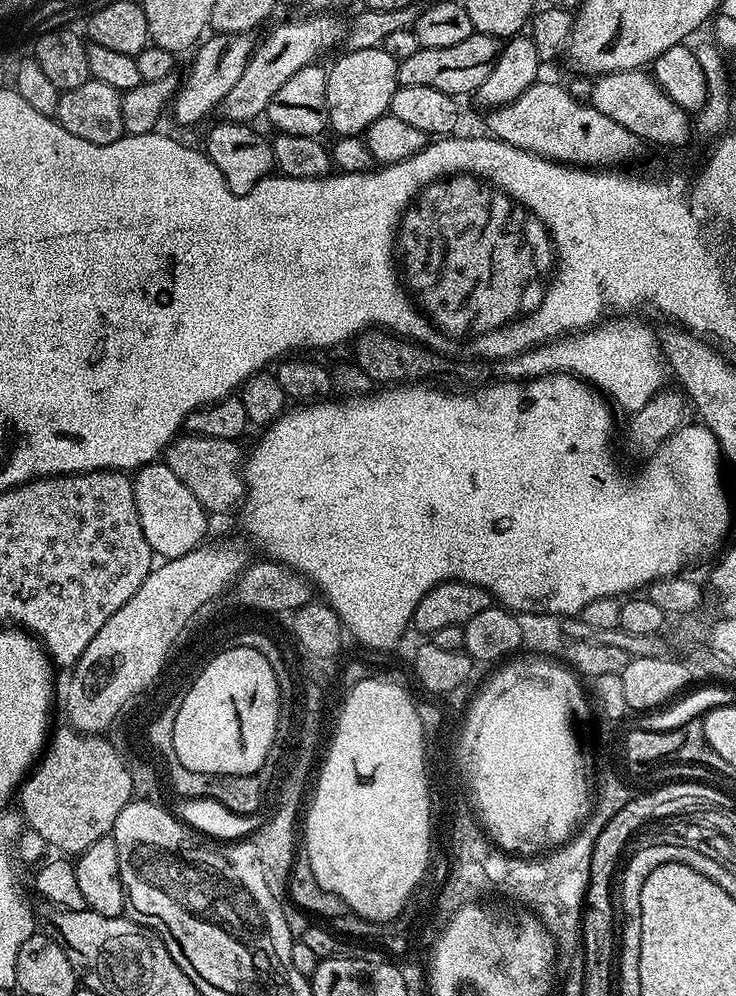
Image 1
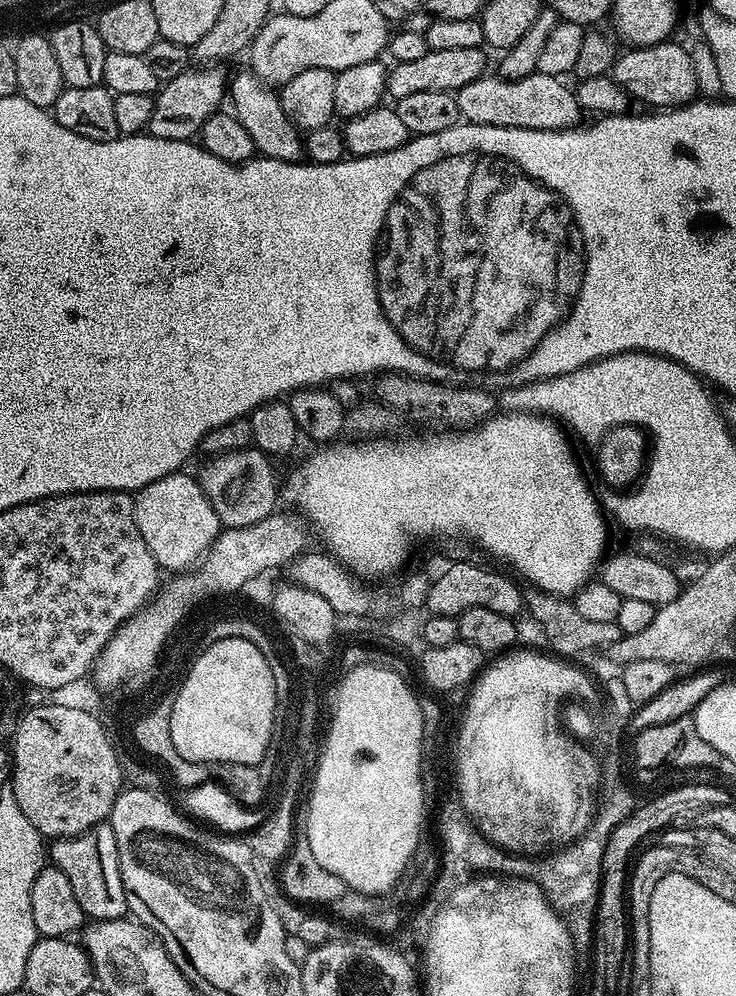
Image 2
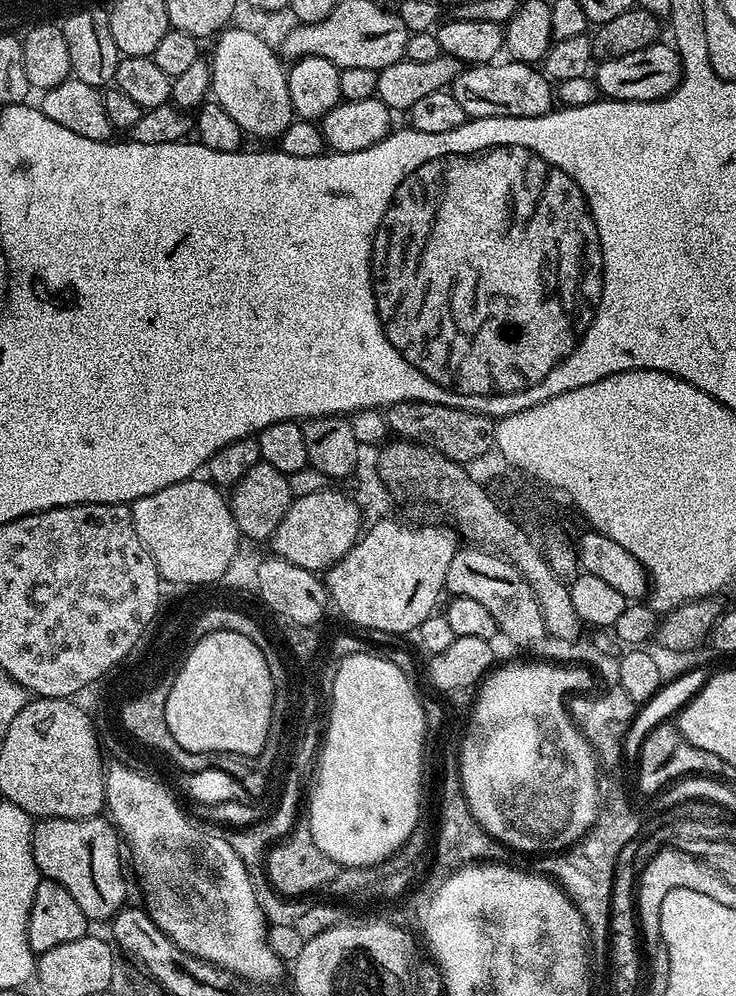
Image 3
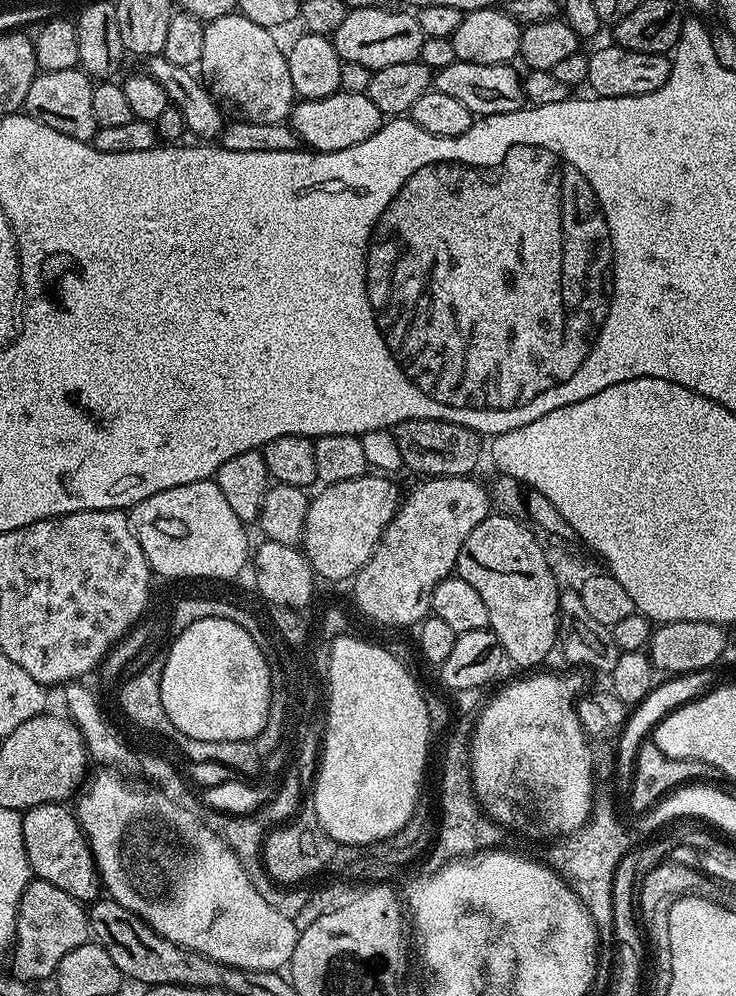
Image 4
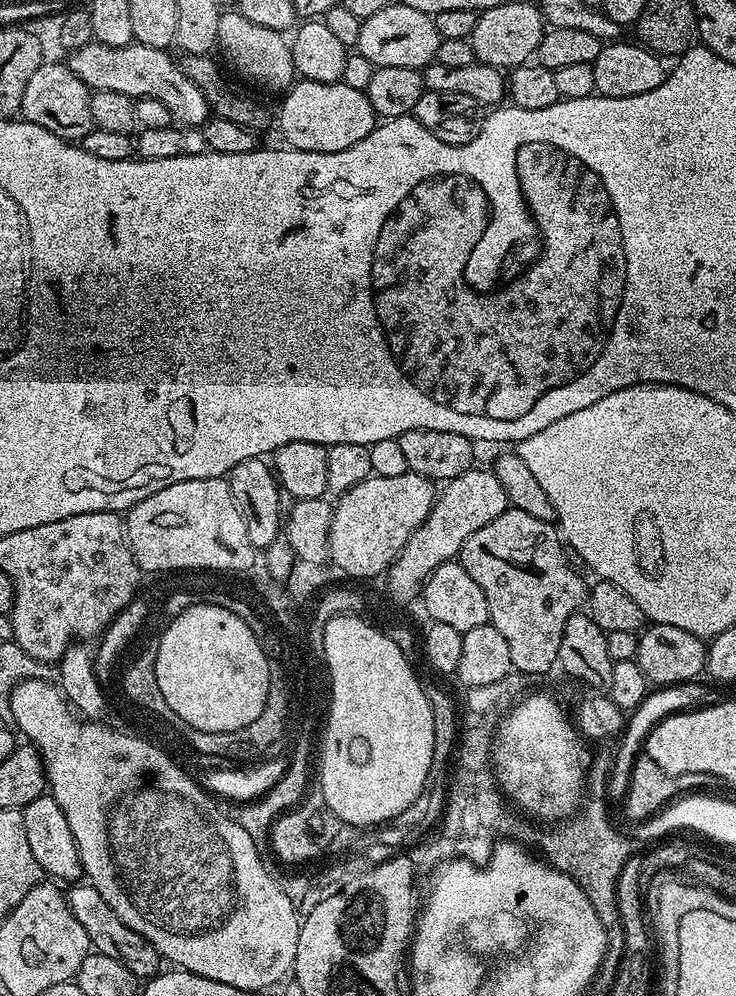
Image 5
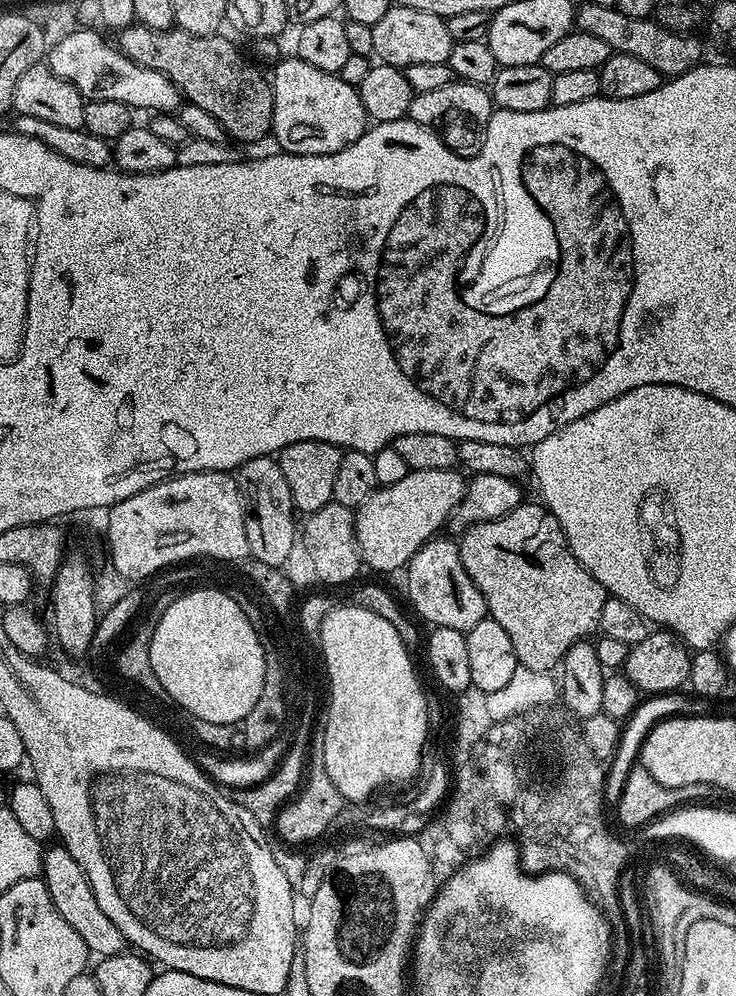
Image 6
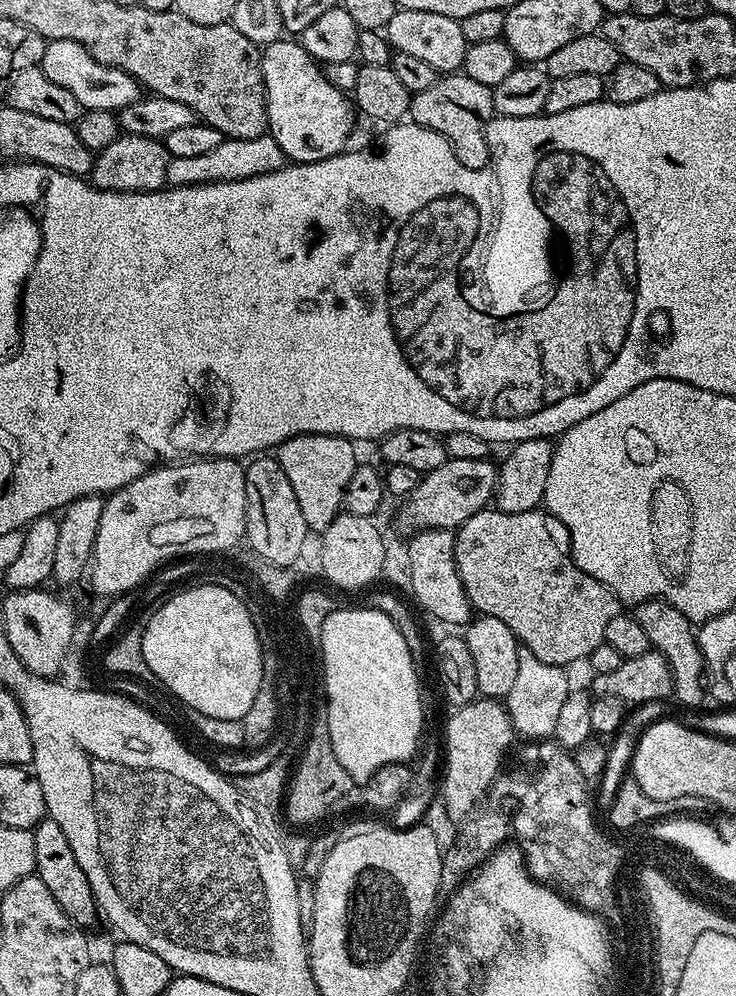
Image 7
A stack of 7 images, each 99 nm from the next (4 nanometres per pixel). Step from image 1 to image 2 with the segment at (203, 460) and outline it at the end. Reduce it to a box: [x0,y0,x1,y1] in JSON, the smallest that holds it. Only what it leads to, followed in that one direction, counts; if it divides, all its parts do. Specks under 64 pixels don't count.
[198,446,278,528]

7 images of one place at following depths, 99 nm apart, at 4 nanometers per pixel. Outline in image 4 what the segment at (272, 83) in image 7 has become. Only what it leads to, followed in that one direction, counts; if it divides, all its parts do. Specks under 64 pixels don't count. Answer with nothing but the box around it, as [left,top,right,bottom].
[290,91,382,152]

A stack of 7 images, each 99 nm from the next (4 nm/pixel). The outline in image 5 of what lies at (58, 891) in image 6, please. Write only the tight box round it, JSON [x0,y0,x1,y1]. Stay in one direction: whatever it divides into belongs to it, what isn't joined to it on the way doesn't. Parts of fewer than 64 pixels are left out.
[66,882,162,978]

